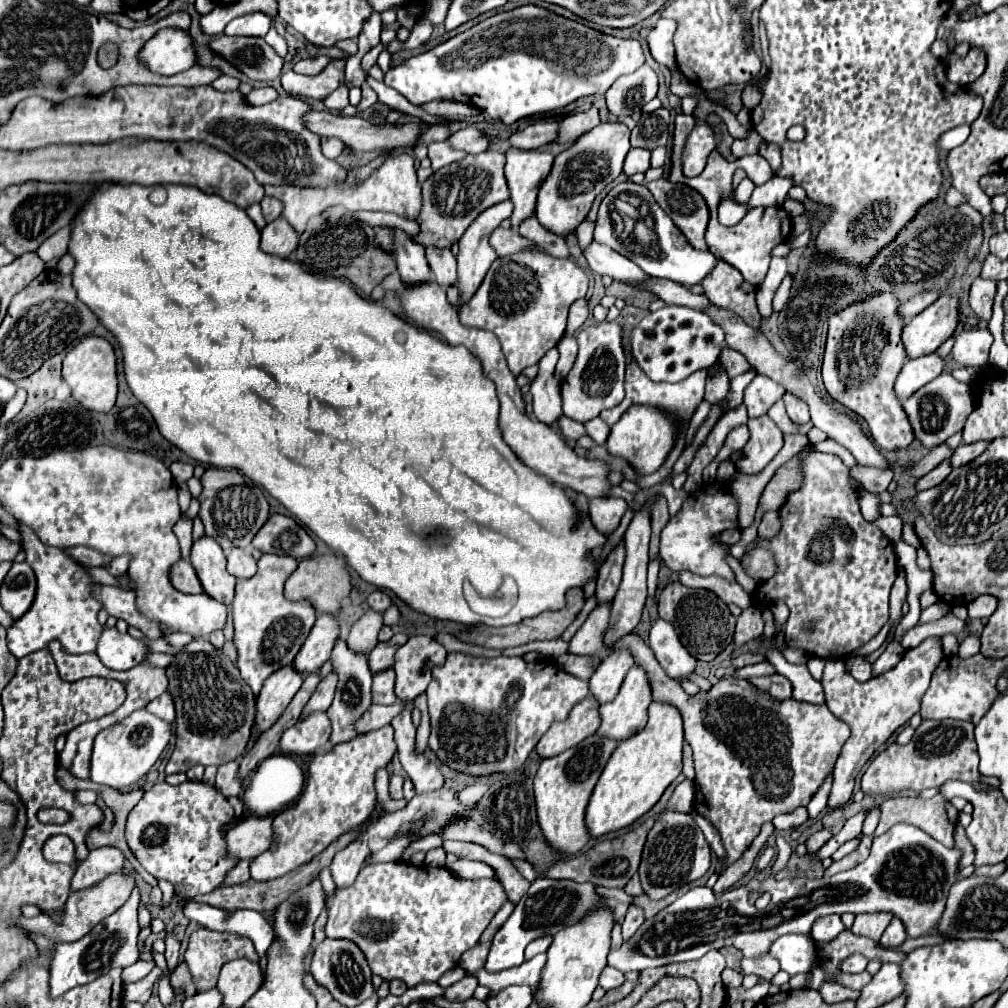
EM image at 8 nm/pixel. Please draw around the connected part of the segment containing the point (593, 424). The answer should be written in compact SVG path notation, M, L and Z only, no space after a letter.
M594 418L594 420L588 420L588 424L584 424L586 428L586 434L596 442L596 444L604 444L606 438L608 438L608 424L604 424L600 418Z

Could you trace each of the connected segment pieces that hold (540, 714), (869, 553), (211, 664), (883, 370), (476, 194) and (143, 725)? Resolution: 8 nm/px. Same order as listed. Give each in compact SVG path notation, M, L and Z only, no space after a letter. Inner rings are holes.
M448 654L444 666L432 670L432 682L426 696L432 722L428 746L438 760L454 772L492 776L510 774L514 768L520 768L550 724L564 720L572 706L588 696L588 682L564 672L548 660L528 664L524 658L474 658L466 654Z
M804 446L798 452L802 468L802 484L798 490L790 492L780 514L780 532L774 538L756 538L760 548L768 548L774 554L776 574L758 584L754 600L760 604L784 602L790 608L790 618L786 622L784 640L790 648L800 648L808 656L818 658L846 658L854 650L870 642L880 628L888 622L888 596L896 580L898 564L892 542L882 530L872 526L860 514L856 494L848 484L848 468L836 454L824 454ZM814 616L814 630L806 632L806 618Z
M196 638L172 654L166 676L168 694L176 706L176 746L164 772L188 772L196 764L218 766L242 756L254 722L254 694L234 662L226 660L226 654L206 638Z
M880 294L832 316L822 364L822 380L828 394L868 422L872 440L882 450L902 450L914 440L912 426L894 396L894 380L906 360L900 340L902 320L896 308L898 298L894 294Z
M484 150L480 154L468 154L464 160L440 168L426 182L422 182L424 206L418 220L422 234L416 236L416 242L420 242L422 246L434 244L448 248L464 234L468 224L472 224L472 220L476 220L480 212L484 212L492 204L506 200L510 194L504 176L504 164L504 154Z
M136 710L122 722L102 730L94 740L94 752L90 760L90 780L98 784L112 786L116 790L128 790L138 784L160 758L162 750L168 746L172 738L172 726L158 716Z

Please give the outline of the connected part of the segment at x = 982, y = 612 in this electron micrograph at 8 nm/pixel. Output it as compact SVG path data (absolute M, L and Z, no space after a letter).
M988 594L978 596L976 600L972 600L972 602L966 606L968 618L970 618L970 620L972 620L972 618L988 618L988 616L994 612L996 602L998 602L998 600L996 600L994 596L988 596Z

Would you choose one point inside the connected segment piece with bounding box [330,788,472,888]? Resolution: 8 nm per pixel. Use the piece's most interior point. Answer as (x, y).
(425, 814)

